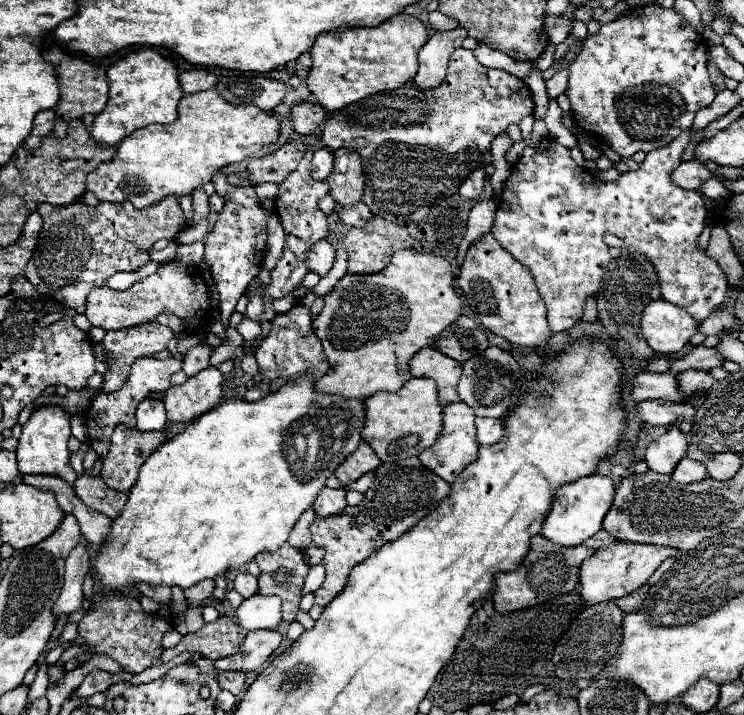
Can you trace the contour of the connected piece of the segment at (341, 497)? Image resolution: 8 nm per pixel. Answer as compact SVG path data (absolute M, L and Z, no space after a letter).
M325 487L317 495L313 509L315 509L317 517L323 519L323 517L329 517L329 515L335 515L335 513L343 511L345 505L347 505L345 503L345 489L329 489L329 487Z

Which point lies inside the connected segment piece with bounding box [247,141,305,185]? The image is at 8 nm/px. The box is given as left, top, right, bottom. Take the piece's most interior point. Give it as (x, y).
(274, 167)

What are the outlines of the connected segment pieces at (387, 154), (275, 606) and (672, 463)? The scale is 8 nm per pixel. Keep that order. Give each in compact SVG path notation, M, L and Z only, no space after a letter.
M459 47L449 59L449 73L443 85L419 91L407 83L393 91L375 93L327 119L321 139L325 147L339 149L345 147L345 133L353 133L349 149L357 151L365 159L363 165L367 171L363 203L373 211L373 215L403 225L417 241L429 241L431 247L439 247L439 255L455 259L457 247L467 231L467 213L473 207L471 201L459 197L461 183L471 171L491 163L493 139L505 133L511 123L519 123L523 117L533 115L533 111L535 103L531 99L531 91L521 79L501 69L487 69L479 65L473 51Z
M253 595L241 603L241 607L237 609L237 619L239 619L239 625L247 631L277 629L279 623L283 621L281 601L275 595L271 597Z
M671 427L667 429L665 435L661 435L647 447L645 463L655 473L671 475L681 457L685 457L685 451L687 451L685 435L677 427Z

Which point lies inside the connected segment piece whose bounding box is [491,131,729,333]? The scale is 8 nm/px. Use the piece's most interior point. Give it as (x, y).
(552, 217)

